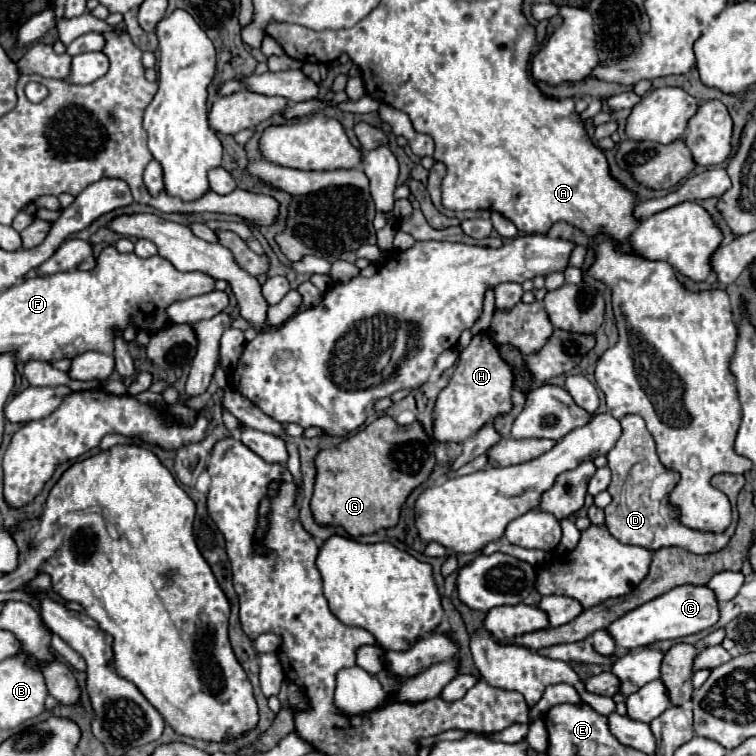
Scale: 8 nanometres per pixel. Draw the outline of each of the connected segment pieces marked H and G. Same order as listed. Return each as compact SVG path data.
M487 332L473 336L471 344L461 350L459 364L449 384L437 396L433 438L439 442L463 442L477 434L487 422L507 414L513 408L513 384L513 368L501 358L493 338Z
M381 416L375 422L371 422L367 428L343 440L337 448L319 452L315 464L317 464L317 478L315 478L311 510L317 524L343 526L351 536L363 536L363 534L373 534L379 528L391 528L399 522L401 506L405 504L409 494L429 478L429 474L435 468L435 446L433 440L423 430L421 422L401 426L393 418Z

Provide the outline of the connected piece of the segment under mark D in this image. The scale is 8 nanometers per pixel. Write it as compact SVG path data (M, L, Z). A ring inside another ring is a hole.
M625 416L625 418L621 418L621 426L623 426L623 434L617 440L615 448L607 454L609 468L613 472L613 480L607 488L607 492L613 496L613 502L605 508L605 524L607 524L609 532L623 544L643 546L651 552L657 550L657 548L663 548L663 546L681 546L681 548L687 548L695 554L709 554L709 552L721 550L729 542L729 538L733 534L733 528L727 528L725 532L703 532L703 530L695 530L695 528L689 528L689 526L681 524L679 510L675 506L671 506L671 502L669 502L671 486L667 488L669 480L673 480L673 488L675 488L675 484L679 482L679 474L675 470L667 470L659 464L653 436L645 428L645 422L643 422L641 416ZM645 462L657 468L657 476L653 478L653 482L641 482L639 480L639 478L655 474L655 470L649 470ZM631 466L633 466L633 470L631 470ZM639 468L641 468L641 474L639 474ZM665 488L667 488L667 494L663 496L663 500L655 502L651 498L651 490L659 496L659 492L665 490Z

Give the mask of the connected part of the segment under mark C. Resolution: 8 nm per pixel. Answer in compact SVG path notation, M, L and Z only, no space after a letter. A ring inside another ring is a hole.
M685 584L627 612L625 616L617 618L607 630L615 638L617 648L631 650L631 648L653 644L657 640L675 640L681 636L697 634L701 630L711 628L717 620L719 620L719 602L715 592L709 586Z

